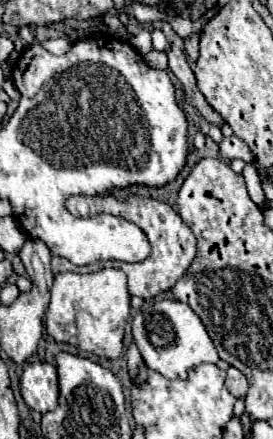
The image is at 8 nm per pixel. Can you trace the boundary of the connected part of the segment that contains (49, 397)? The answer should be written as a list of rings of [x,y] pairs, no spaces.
[[[26,364],[20,378],[20,392],[28,408],[48,412],[58,406],[58,376],[54,364]]]

